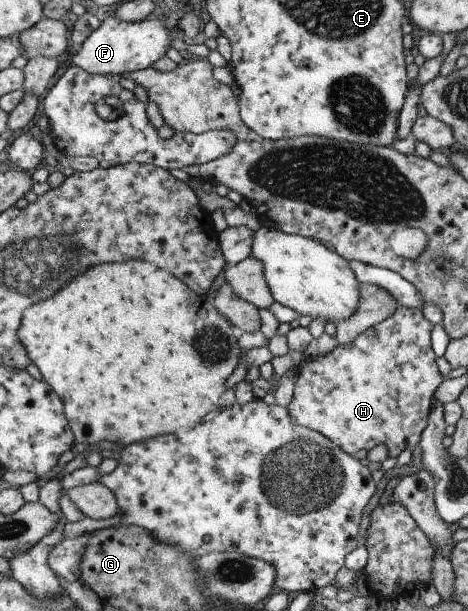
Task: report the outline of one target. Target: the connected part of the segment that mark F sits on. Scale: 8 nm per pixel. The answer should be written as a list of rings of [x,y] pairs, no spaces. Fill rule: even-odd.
[[[107,17],[96,30],[90,33],[90,36],[86,37],[80,48],[77,48],[76,51],[71,51],[69,64],[70,66],[82,68],[88,74],[104,75],[117,79],[120,74],[151,67],[156,60],[164,58],[166,50],[170,48],[170,40],[174,32],[176,36],[179,36],[175,28],[166,28],[163,22],[157,18],[144,18],[140,22],[124,22],[124,20],[118,20],[118,18]]]

